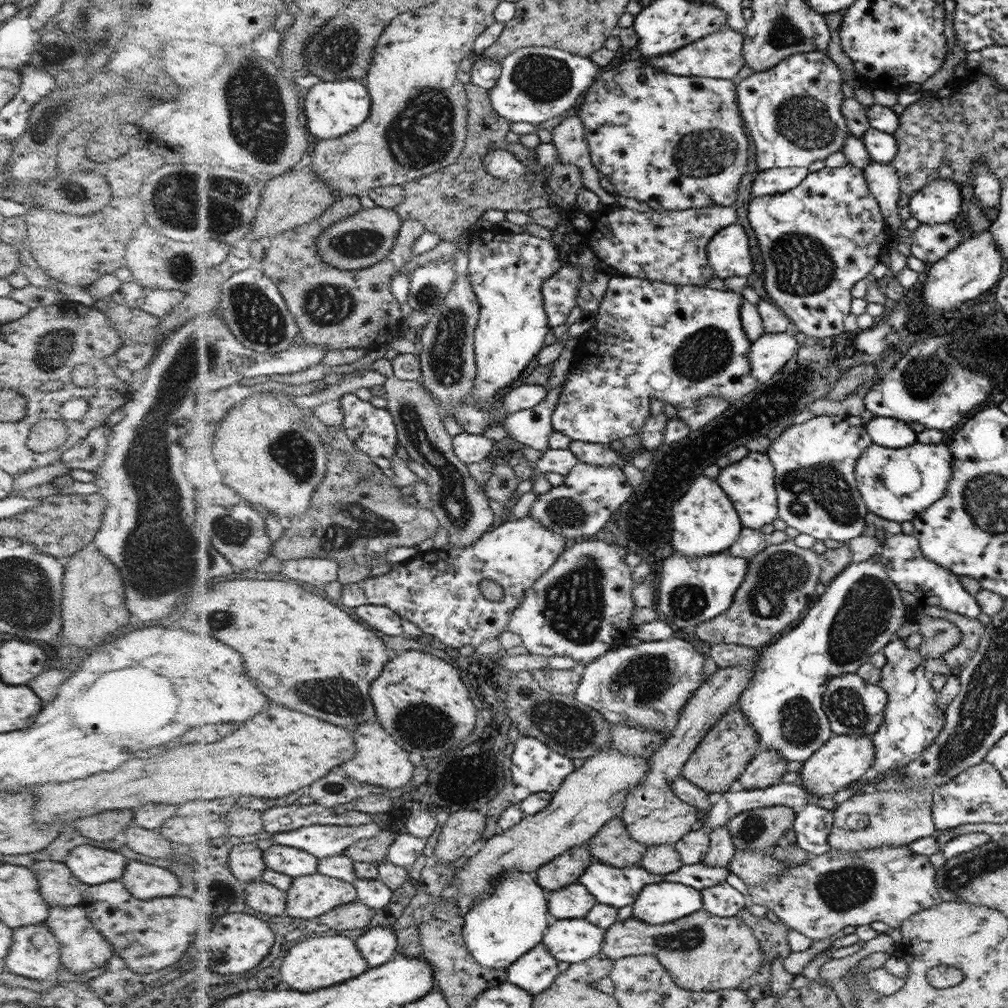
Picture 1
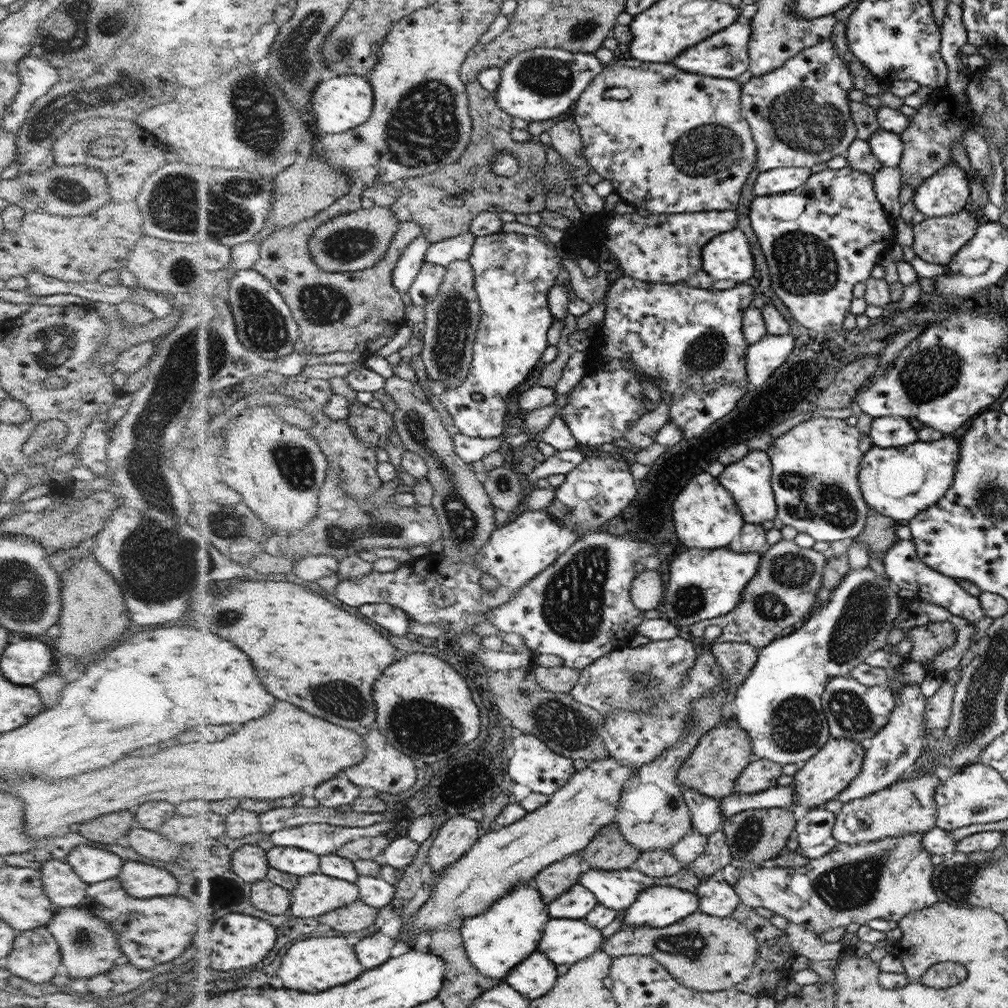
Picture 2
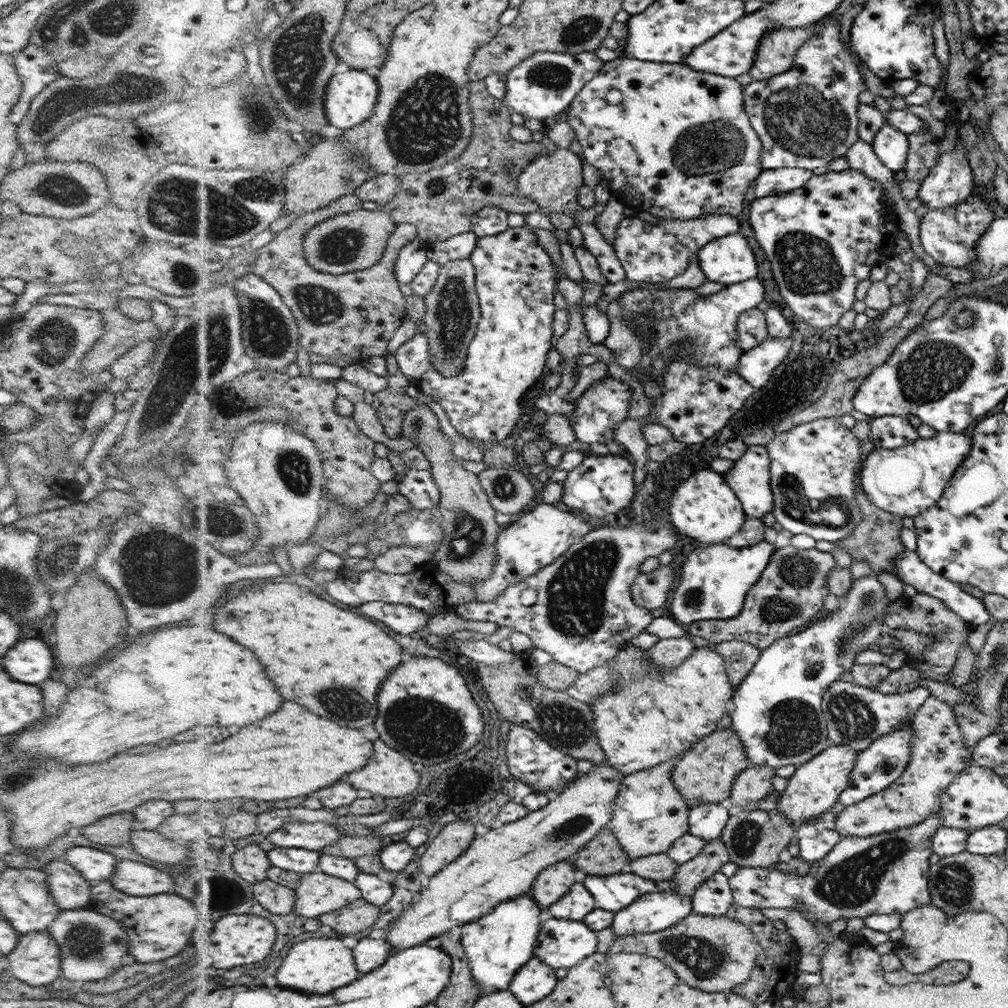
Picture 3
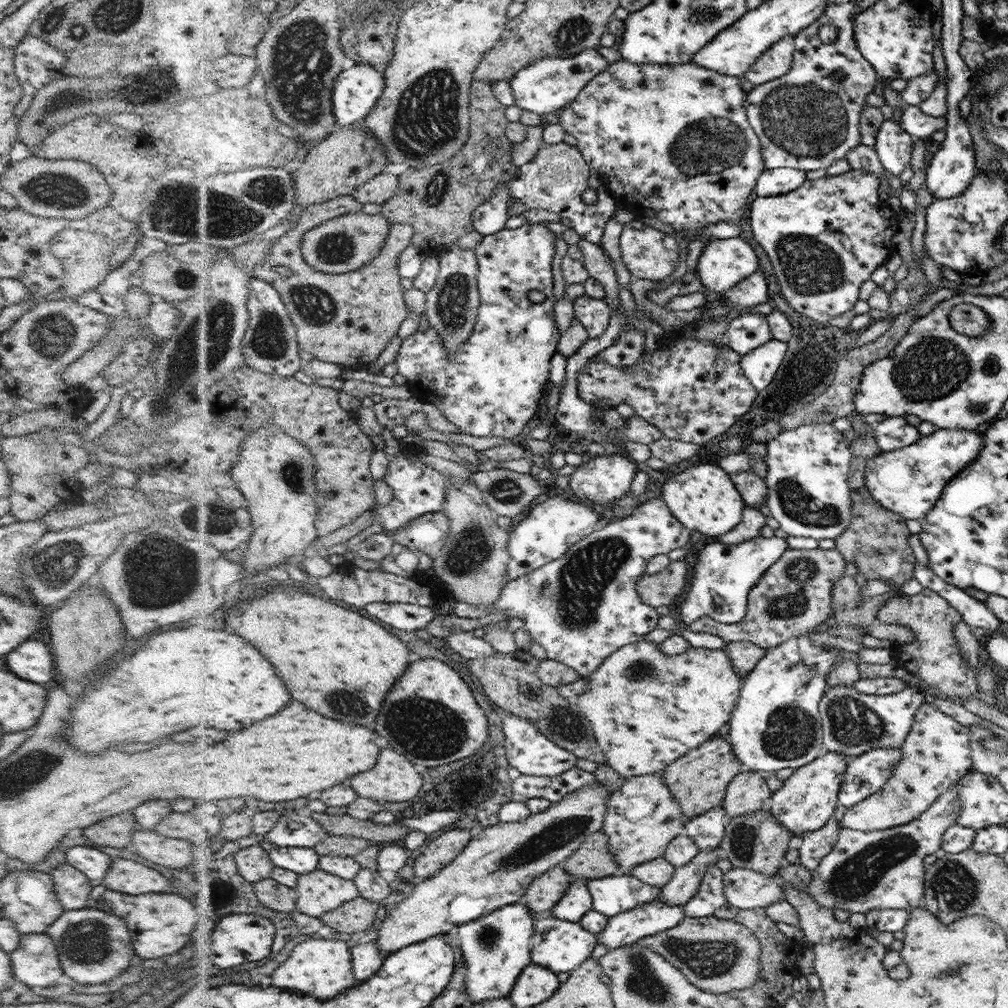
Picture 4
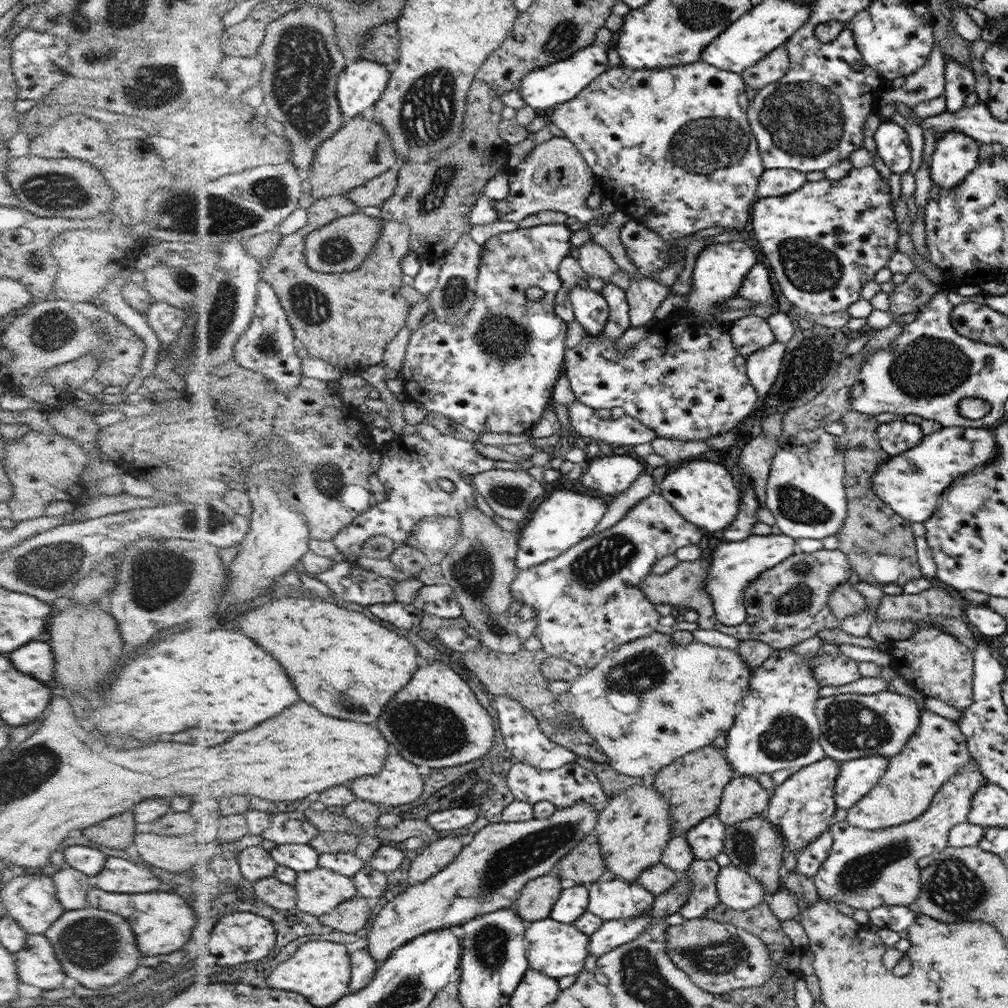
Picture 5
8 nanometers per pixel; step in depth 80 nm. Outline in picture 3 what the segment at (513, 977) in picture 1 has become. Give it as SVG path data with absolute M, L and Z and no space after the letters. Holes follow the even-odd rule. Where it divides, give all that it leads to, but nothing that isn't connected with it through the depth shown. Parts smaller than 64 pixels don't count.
M534 956L514 976L509 989L525 1007L534 1005L534 1002L540 1002L543 998L548 997L556 988L558 979L554 972L553 966L548 966Z

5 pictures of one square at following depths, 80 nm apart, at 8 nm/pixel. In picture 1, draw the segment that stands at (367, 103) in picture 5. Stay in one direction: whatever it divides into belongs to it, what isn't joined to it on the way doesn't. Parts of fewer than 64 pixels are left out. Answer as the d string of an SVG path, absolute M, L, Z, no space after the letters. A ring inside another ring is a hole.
M322 80L312 87L304 97L304 112L307 115L307 126L319 141L340 138L353 133L364 125L373 113L373 95L365 80Z

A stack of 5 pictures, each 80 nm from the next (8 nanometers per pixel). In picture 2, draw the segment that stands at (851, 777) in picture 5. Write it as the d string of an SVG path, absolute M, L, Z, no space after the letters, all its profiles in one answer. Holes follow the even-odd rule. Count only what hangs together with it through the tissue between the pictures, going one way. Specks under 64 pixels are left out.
M918 683L904 685L894 693L899 700L897 709L890 714L889 724L866 746L860 775L854 778L853 783L847 789L838 794L836 799L843 804L857 801L858 798L866 798L870 794L878 793L894 785L902 774L914 768L918 758L921 757L922 749L926 744L927 698L923 695L921 685Z

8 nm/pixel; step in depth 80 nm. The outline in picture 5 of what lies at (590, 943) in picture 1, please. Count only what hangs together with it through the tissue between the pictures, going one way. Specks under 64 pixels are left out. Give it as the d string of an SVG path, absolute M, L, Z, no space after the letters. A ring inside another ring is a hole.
M549 916L541 921L530 922L527 927L525 937L528 939L530 969L542 971L557 980L581 972L584 960L589 955L589 934L578 930L572 923L558 922Z

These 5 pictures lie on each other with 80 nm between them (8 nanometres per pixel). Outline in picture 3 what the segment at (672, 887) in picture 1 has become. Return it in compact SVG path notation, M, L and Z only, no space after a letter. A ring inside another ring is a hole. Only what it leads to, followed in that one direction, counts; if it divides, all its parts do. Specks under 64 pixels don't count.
M671 891L649 892L637 898L624 910L619 910L610 927L614 931L614 939L655 933L677 925L692 912L693 902L688 895Z

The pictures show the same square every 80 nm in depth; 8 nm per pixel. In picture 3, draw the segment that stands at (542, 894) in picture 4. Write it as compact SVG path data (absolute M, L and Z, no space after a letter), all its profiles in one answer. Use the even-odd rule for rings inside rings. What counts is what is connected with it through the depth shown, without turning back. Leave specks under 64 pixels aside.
M572 860L558 862L537 875L529 895L543 909L554 905L576 884L577 868L572 866Z

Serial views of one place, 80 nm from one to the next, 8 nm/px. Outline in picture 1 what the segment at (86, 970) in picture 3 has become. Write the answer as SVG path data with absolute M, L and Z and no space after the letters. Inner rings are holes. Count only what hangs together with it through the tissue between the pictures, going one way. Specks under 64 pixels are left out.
M51 906L44 924L60 943L61 964L72 973L85 973L104 966L114 956L113 946L107 938L93 925L87 912L76 906Z

